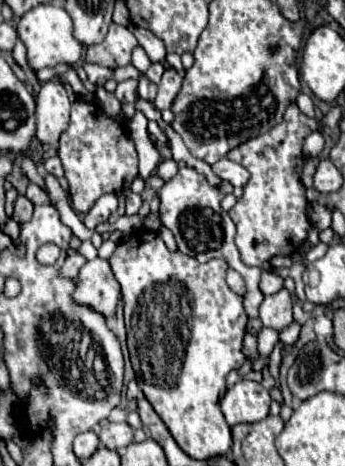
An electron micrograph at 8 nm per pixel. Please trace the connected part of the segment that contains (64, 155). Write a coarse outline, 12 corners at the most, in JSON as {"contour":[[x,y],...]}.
{"contour":[[76,100],[58,156],[88,212],[138,174],[126,128]]}

